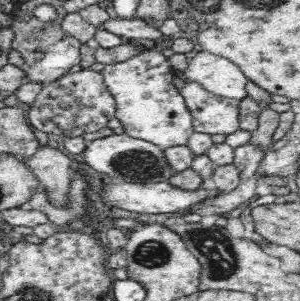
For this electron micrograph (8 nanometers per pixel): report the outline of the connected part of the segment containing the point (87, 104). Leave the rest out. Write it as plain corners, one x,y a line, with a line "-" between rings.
82,68
74,74
68,73
50,84
44,84
34,102
30,103
28,120
34,128
56,134
62,140
65,137
82,137
86,132
104,128
115,117
115,110
114,97
106,89
101,72

